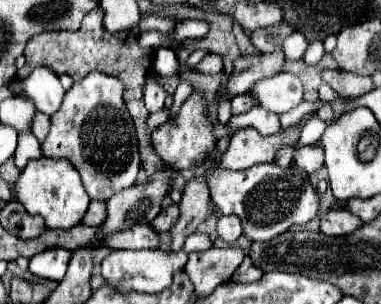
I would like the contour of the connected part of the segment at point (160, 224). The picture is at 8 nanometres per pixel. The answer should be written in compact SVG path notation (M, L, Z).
M171 204L171 206L167 206L165 210L161 210L157 214L157 218L151 222L151 226L153 226L155 232L163 234L163 232L167 232L175 224L177 218L179 218L179 206L177 204Z

